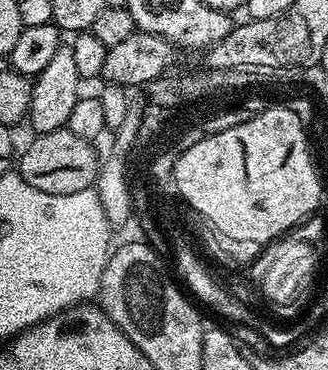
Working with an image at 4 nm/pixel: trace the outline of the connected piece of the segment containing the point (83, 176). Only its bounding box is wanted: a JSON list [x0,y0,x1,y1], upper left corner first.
[18,128,100,195]

